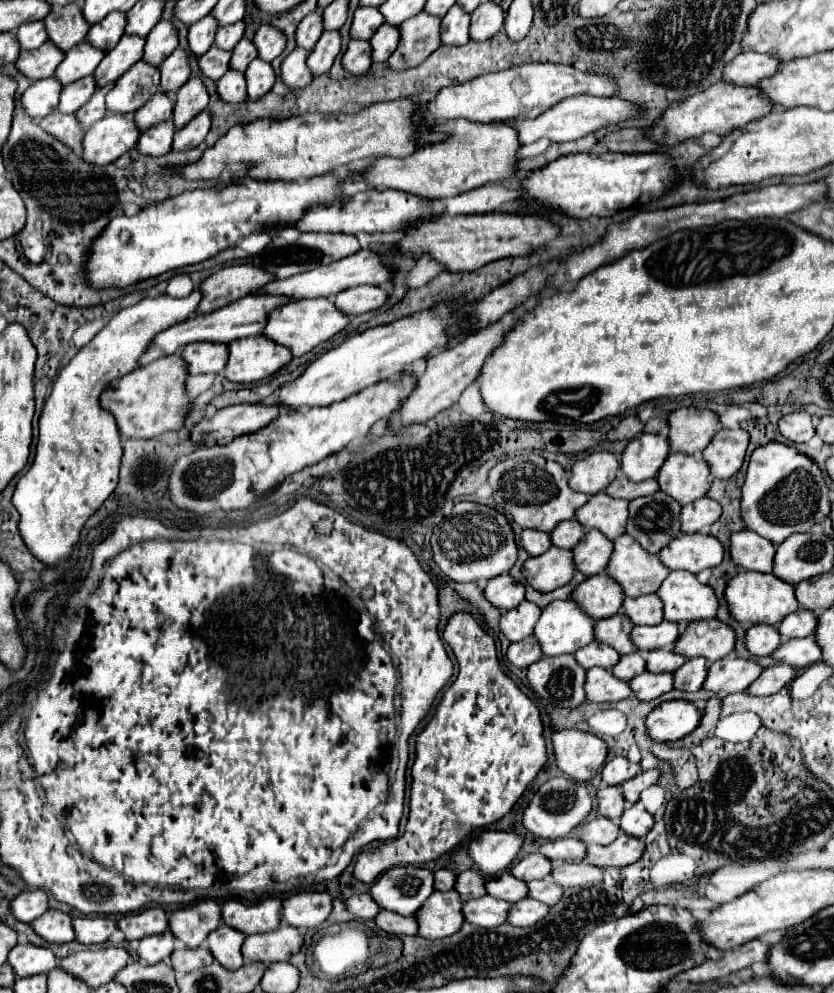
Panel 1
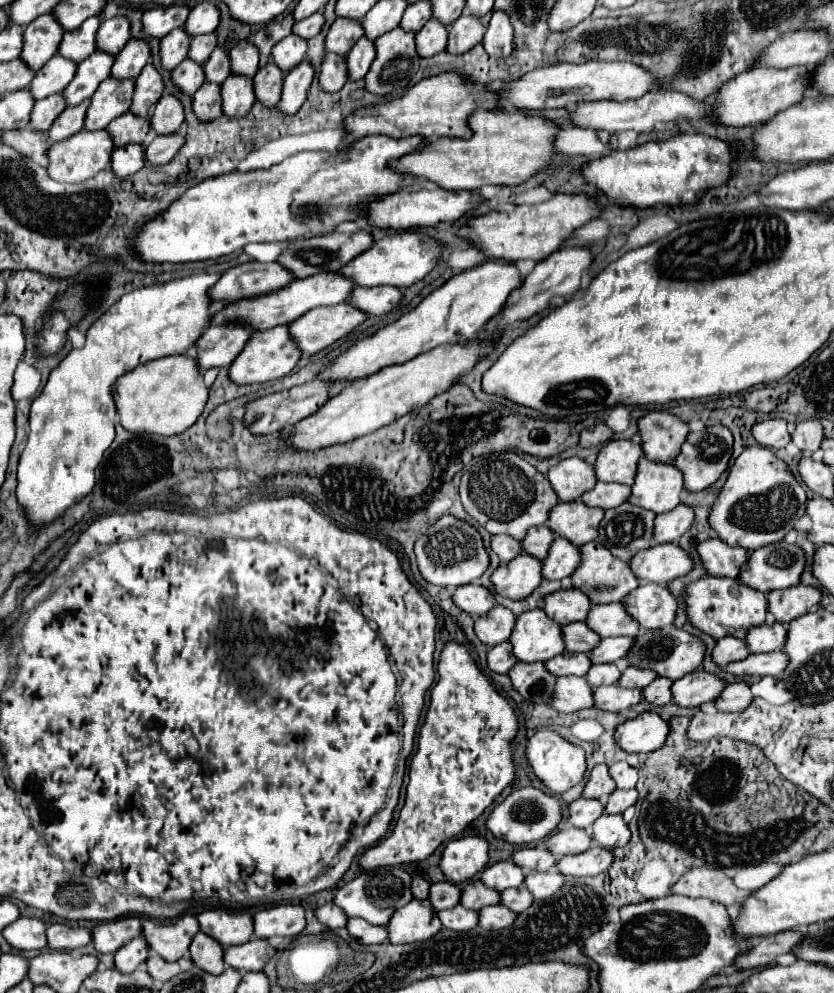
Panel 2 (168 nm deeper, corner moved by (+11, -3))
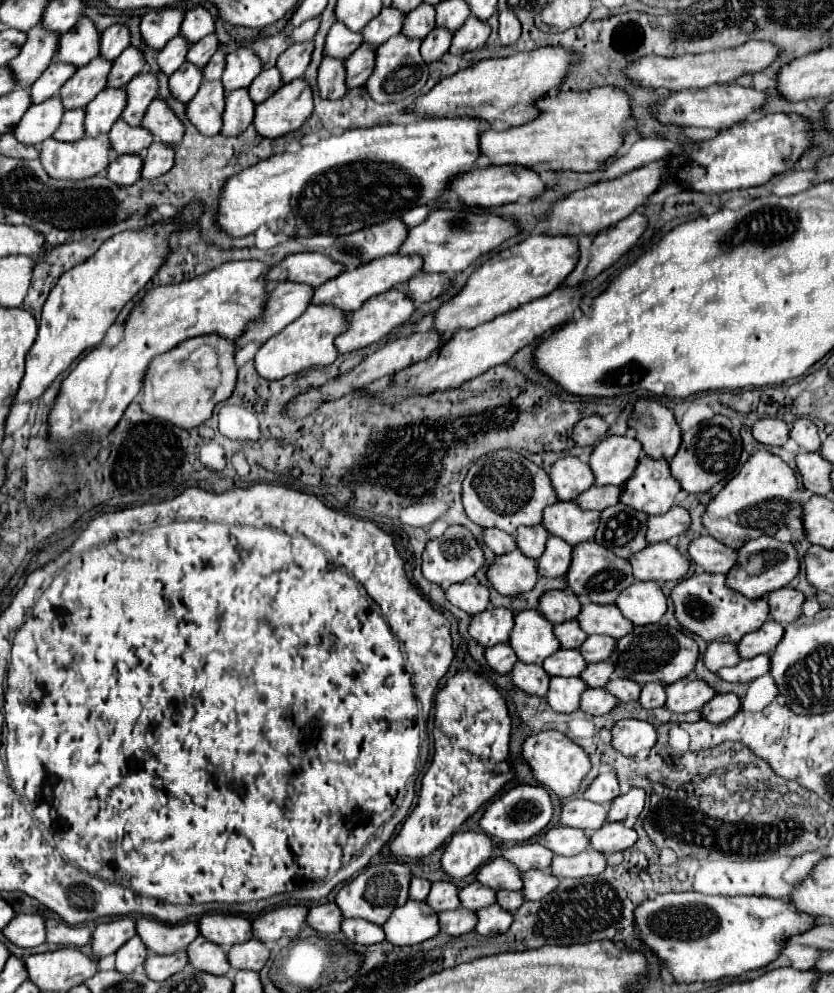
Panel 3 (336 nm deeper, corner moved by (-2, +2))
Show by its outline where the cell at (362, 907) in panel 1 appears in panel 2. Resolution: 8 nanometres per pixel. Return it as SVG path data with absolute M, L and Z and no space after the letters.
M328 902L324 906L320 906L316 910L316 916L322 924L326 924L328 928L342 928L348 922L348 916L344 916L344 912L340 912L340 908L336 908L334 902Z

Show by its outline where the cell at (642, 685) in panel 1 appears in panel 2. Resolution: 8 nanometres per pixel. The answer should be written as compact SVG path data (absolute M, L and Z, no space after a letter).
M612 684L612 686L604 686L604 688L596 688L594 700L596 700L596 704L594 704L596 708L610 710L610 712L622 712L622 710L642 702L644 692L642 692L642 688L628 690L618 684Z

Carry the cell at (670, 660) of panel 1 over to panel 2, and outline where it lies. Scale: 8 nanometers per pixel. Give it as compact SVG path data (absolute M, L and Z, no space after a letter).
M628 666L628 668L622 672L622 678L620 678L618 684L624 686L624 688L644 688L644 686L648 686L654 678L656 678L656 672L648 672L648 668Z

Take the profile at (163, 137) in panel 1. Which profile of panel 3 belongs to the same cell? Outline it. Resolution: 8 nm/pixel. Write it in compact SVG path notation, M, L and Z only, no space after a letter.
M117 155L111 159L105 177L115 185L133 185L141 175L141 163L139 155Z

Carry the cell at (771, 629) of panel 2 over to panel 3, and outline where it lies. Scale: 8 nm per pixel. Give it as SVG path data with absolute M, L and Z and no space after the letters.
M769 619L765 625L761 625L761 629L745 635L737 643L737 653L741 655L741 659L753 659L757 655L767 655L779 645L781 637L783 637L783 627Z

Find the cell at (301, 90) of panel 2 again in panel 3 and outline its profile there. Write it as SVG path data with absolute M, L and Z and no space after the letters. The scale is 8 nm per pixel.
M303 79L285 83L265 103L255 107L253 125L259 135L277 139L297 131L313 111L313 95Z

